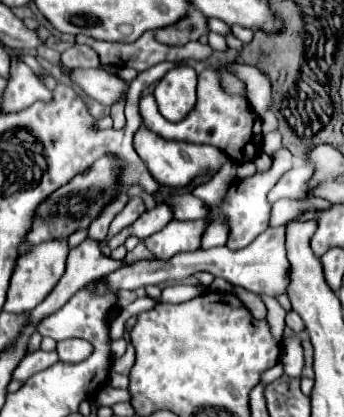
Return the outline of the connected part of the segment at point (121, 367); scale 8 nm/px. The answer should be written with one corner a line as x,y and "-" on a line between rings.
129,343
125,354
114,361
113,372
128,375
134,362
135,350
131,343

